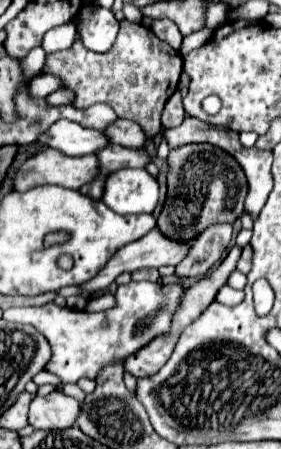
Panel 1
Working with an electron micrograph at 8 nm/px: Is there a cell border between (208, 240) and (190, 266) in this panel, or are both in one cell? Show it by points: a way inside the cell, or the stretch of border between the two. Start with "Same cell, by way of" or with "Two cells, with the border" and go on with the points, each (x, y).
Same cell, by way of (188, 265)

